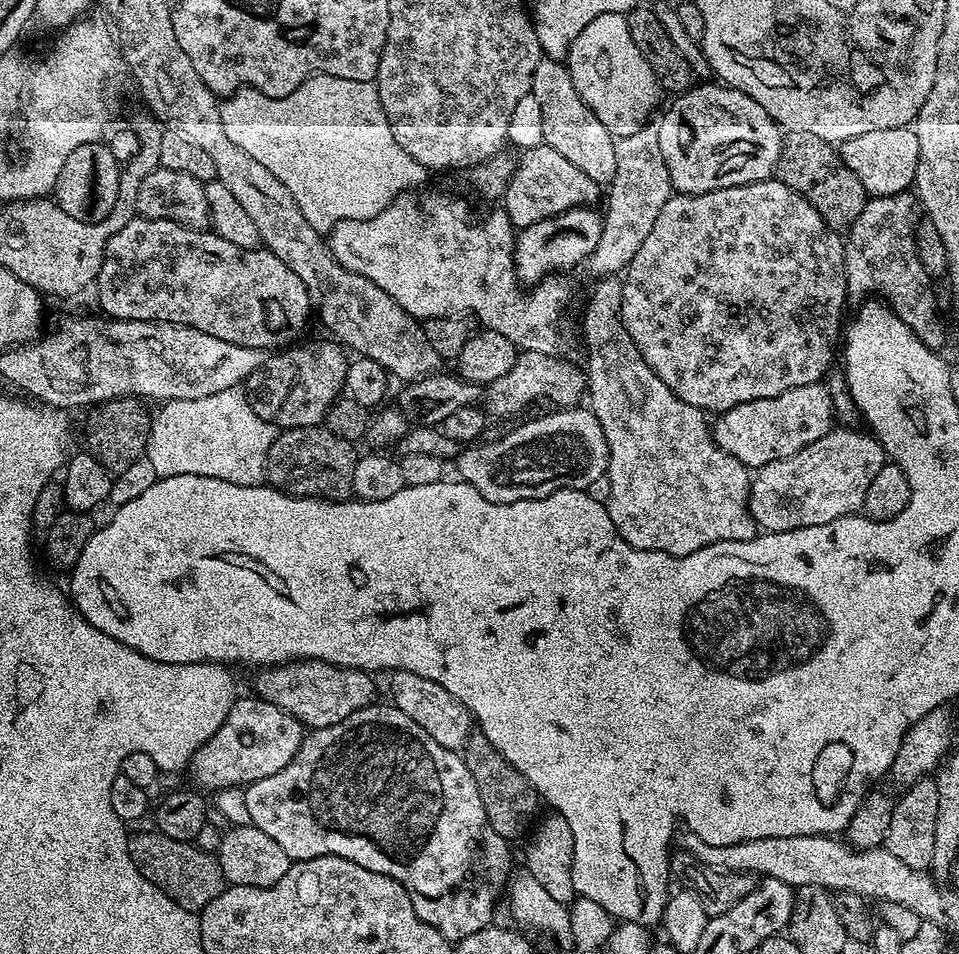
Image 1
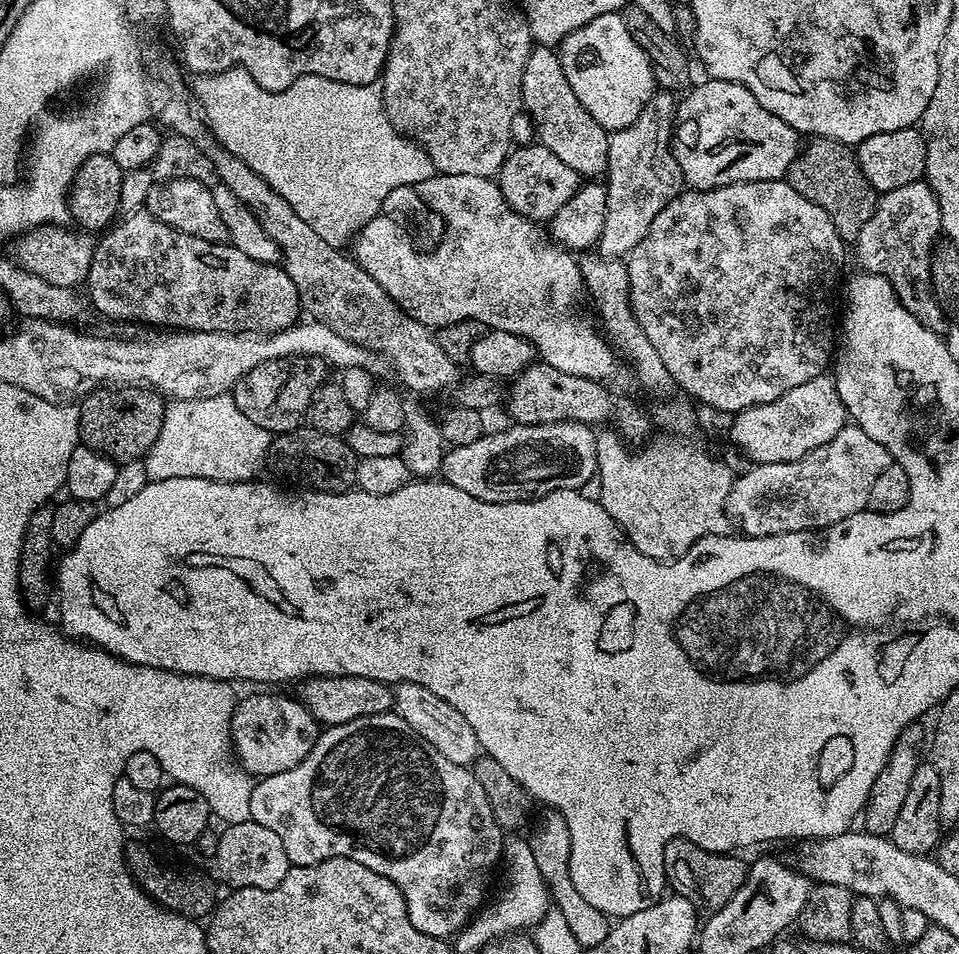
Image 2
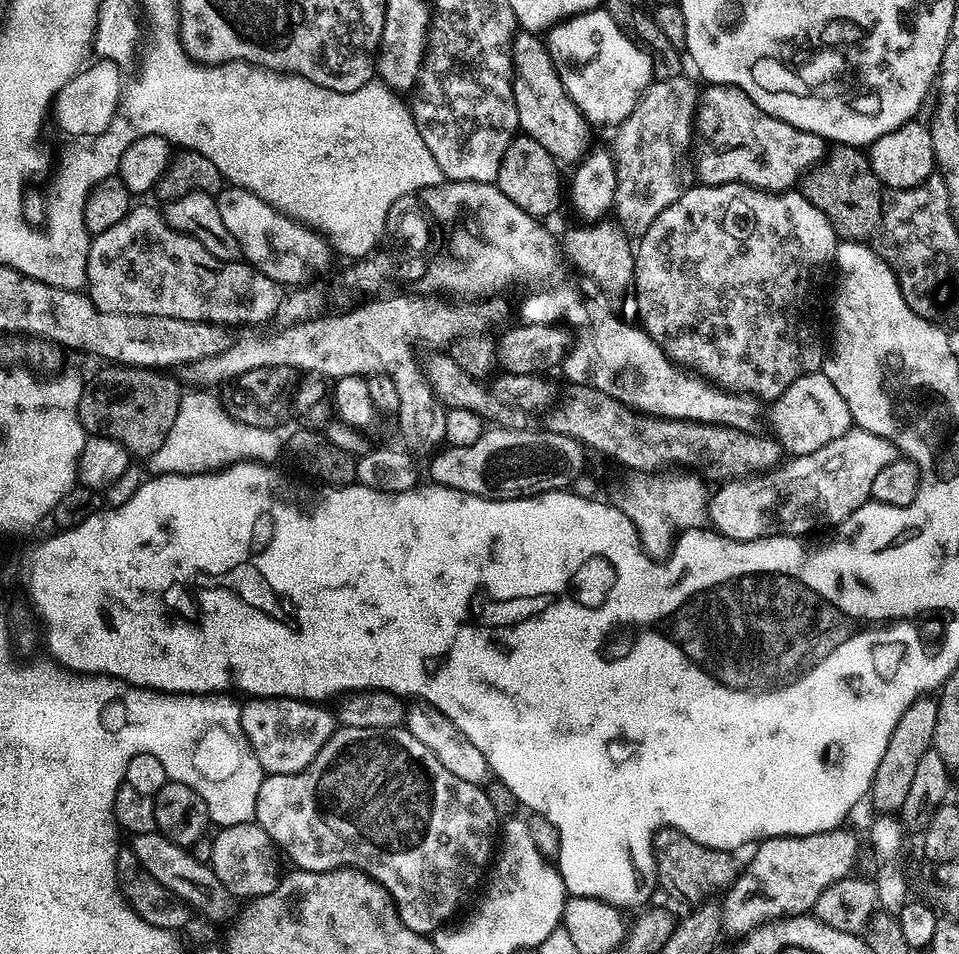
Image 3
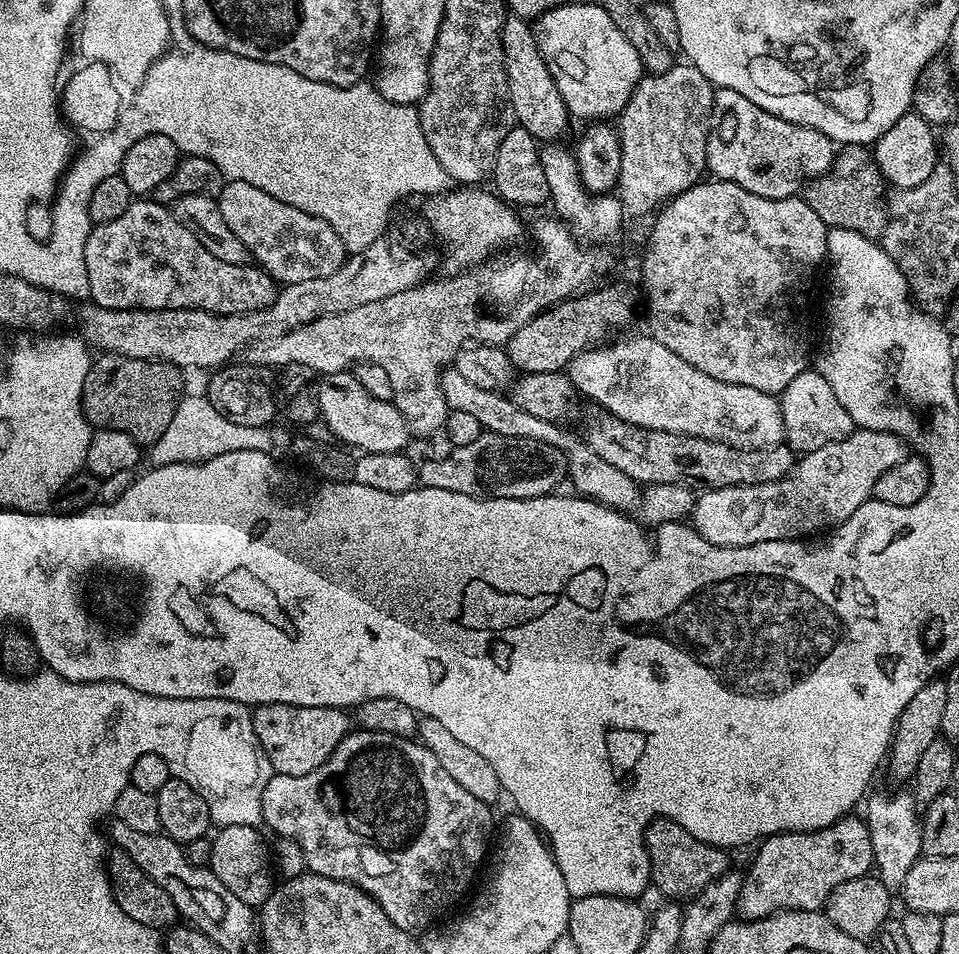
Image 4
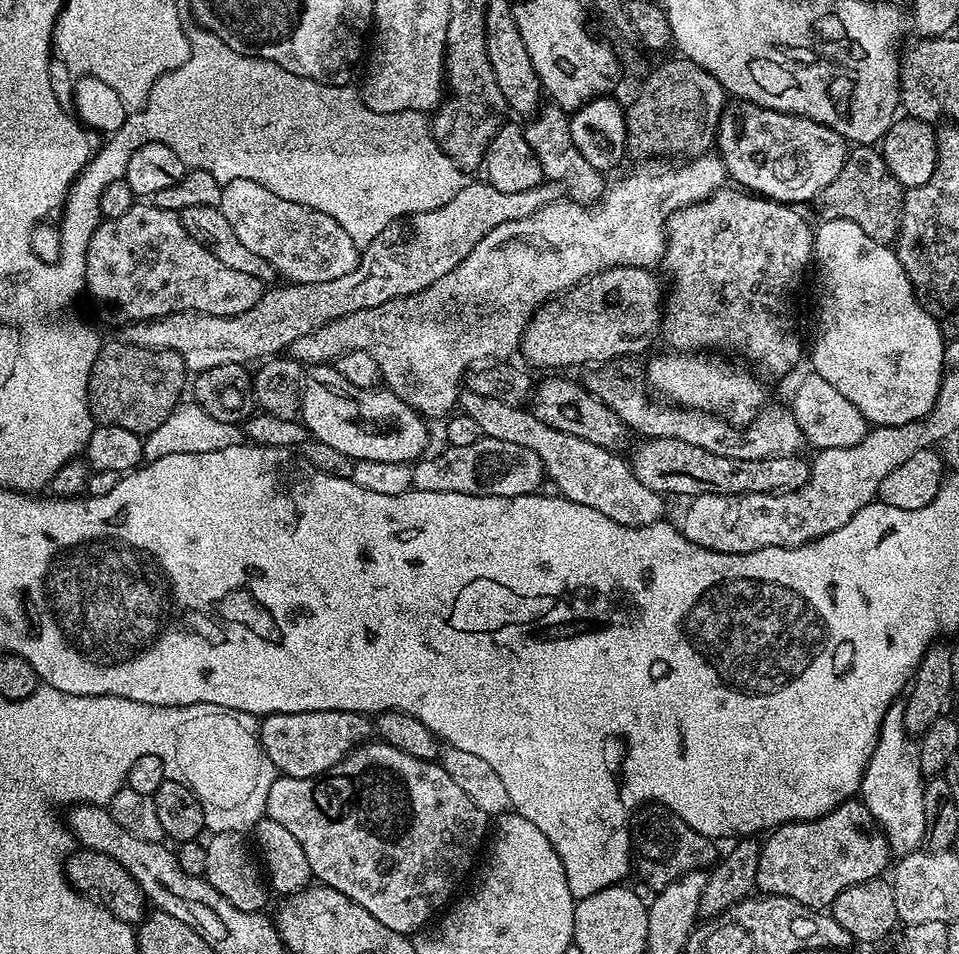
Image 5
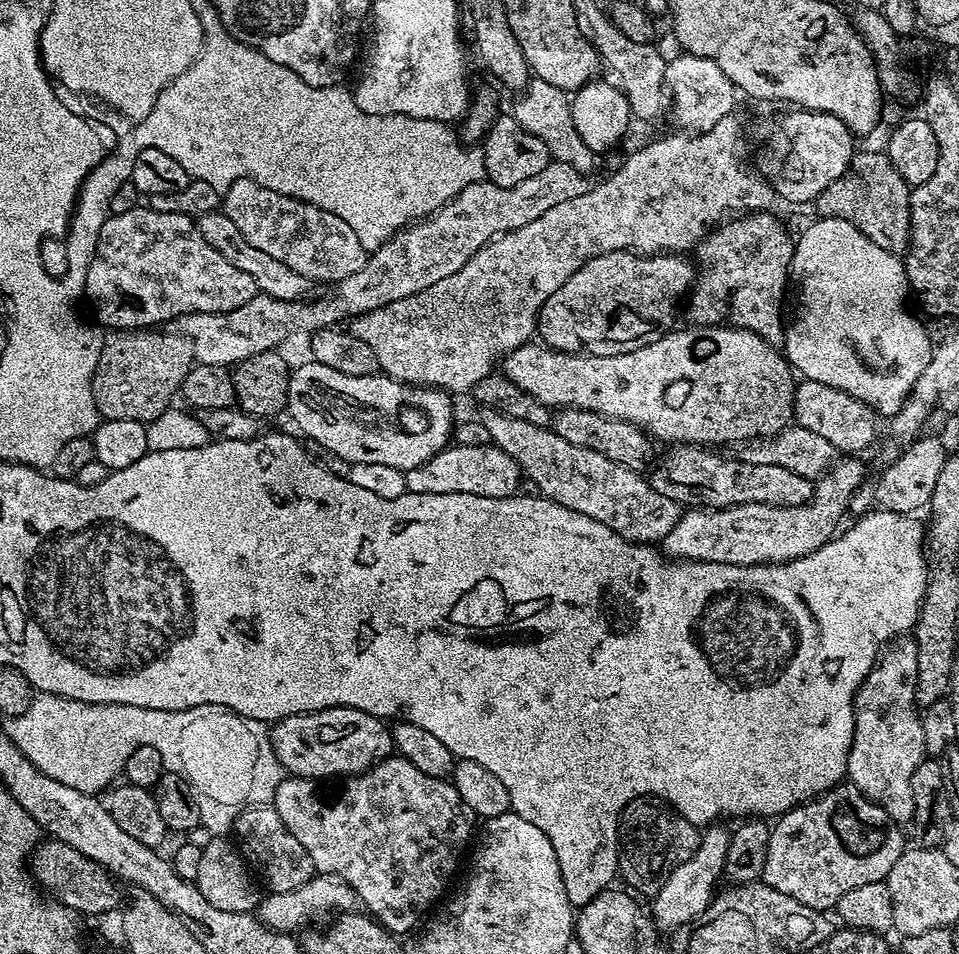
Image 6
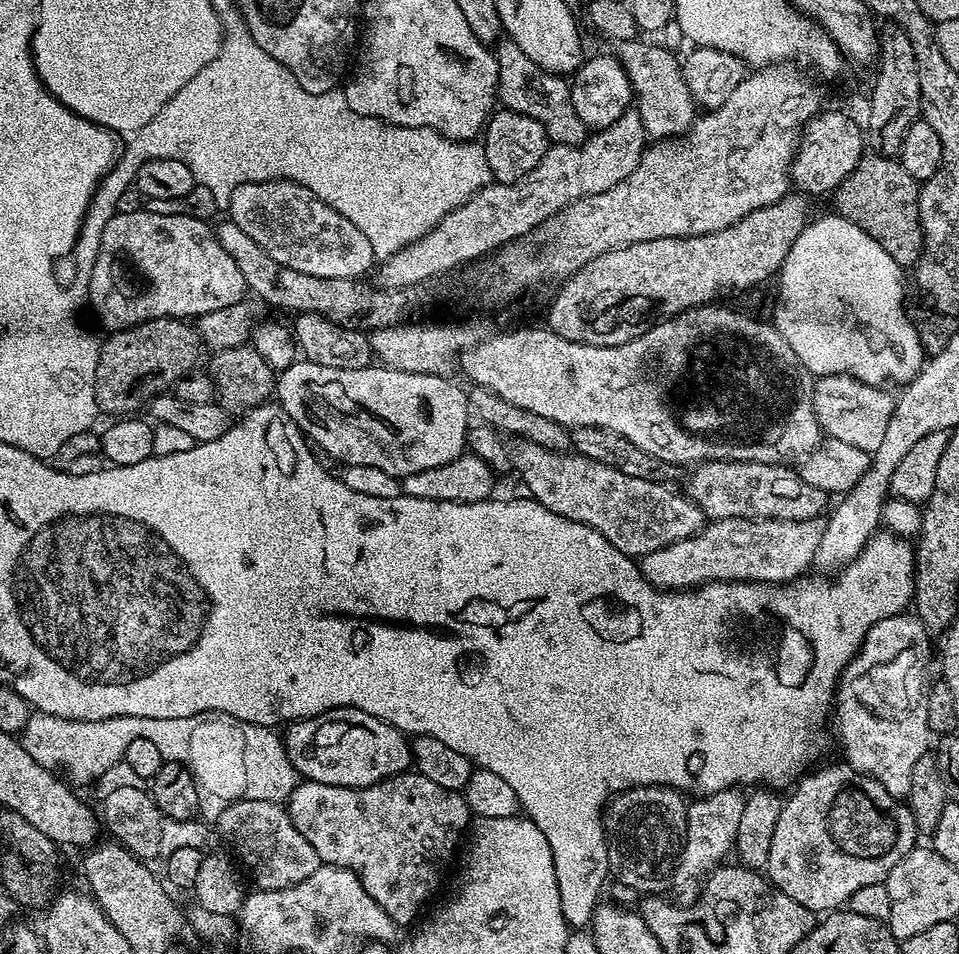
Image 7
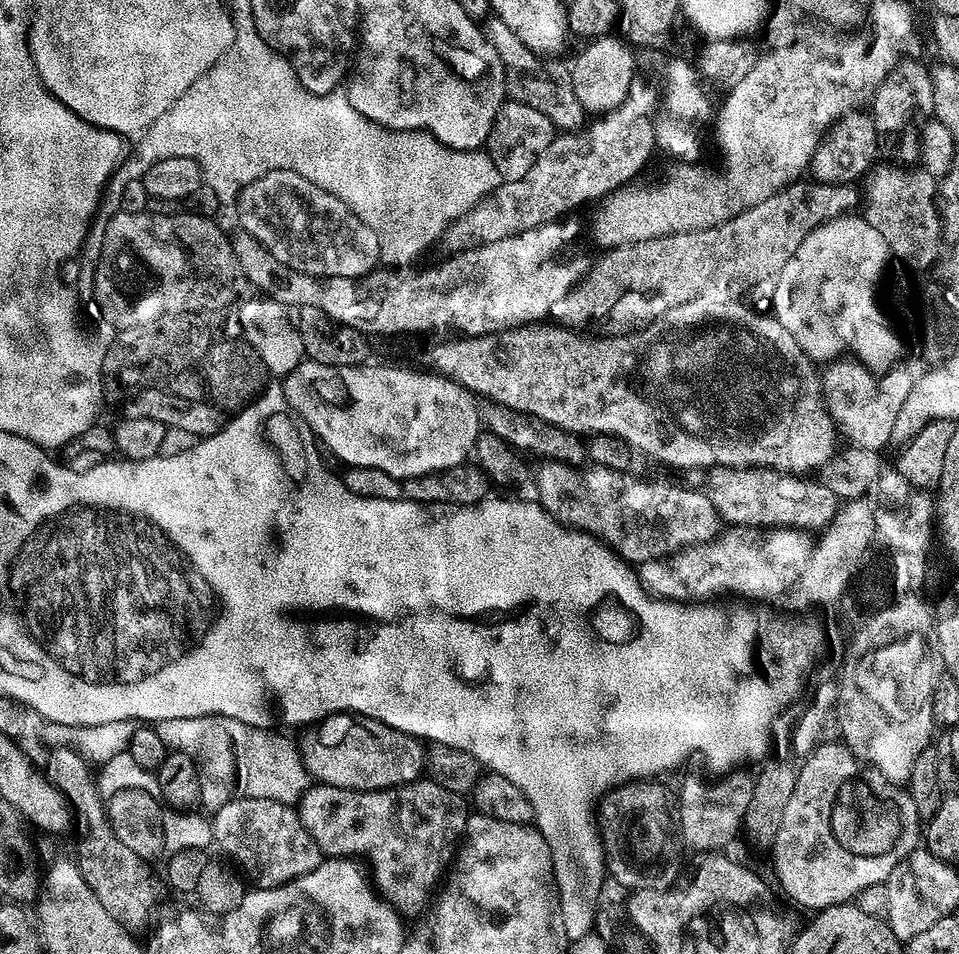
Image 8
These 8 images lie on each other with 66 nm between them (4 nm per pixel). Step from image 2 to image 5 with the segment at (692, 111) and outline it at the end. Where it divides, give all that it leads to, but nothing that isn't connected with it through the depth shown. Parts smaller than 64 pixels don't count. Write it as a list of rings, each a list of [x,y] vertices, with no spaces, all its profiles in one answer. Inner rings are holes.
[[[732,102],[727,105],[724,109],[724,113],[720,116],[720,127],[716,130],[716,138],[714,141],[715,147],[720,147],[718,151],[718,158],[724,164],[725,173],[729,177],[732,176],[737,180],[741,189],[747,190],[749,193],[757,196],[762,196],[766,200],[776,200],[780,204],[791,204],[793,206],[800,206],[803,200],[808,202],[815,201],[816,195],[822,190],[826,190],[826,186],[830,186],[830,182],[834,182],[834,178],[838,178],[838,173],[842,171],[842,166],[848,161],[848,154],[850,151],[849,141],[845,140],[844,137],[839,136],[836,131],[830,126],[825,124],[819,124],[814,122],[810,118],[805,116],[792,116],[789,112],[779,112],[778,110],[770,110],[769,108],[763,108],[757,104],[750,104],[747,102]]]

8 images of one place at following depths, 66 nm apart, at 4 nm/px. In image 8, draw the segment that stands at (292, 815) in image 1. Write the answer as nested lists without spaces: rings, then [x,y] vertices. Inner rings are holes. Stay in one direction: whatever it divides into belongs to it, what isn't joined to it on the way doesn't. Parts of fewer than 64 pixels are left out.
[[[421,778],[412,784],[373,792],[346,790],[329,784],[312,786],[300,797],[298,811],[300,821],[304,823],[325,857],[363,858],[374,872],[376,867],[378,888],[384,899],[401,917],[409,918],[408,916],[416,915],[419,917],[429,907],[446,869],[453,863],[470,815],[469,809],[464,809],[464,803],[465,797],[446,790],[446,786],[431,778]]]

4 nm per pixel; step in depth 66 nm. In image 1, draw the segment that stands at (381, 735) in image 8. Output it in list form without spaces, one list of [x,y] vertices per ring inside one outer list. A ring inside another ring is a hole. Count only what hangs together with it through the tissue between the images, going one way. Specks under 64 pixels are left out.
[[[255,694],[237,699],[226,722],[192,756],[190,772],[196,775],[199,787],[219,790],[240,788],[278,774],[298,754],[306,729],[298,718],[284,712],[277,704],[261,700]]]

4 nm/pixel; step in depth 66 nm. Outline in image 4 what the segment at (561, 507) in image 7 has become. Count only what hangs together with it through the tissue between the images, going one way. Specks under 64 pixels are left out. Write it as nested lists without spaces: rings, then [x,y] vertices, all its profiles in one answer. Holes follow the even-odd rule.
[[[448,366],[440,373],[440,385],[442,394],[448,399],[449,409],[453,412],[471,414],[480,423],[484,432],[493,432],[503,436],[514,436],[516,438],[530,438],[543,444],[549,444],[560,449],[566,457],[566,472],[570,477],[575,491],[585,499],[598,501],[608,508],[615,508],[616,511],[629,511],[639,505],[640,490],[635,480],[631,480],[622,470],[610,466],[596,453],[583,439],[571,436],[563,432],[560,424],[552,424],[542,418],[534,418],[534,414],[526,414],[526,410],[518,410],[514,402],[503,391],[482,389],[474,386],[469,380],[462,378],[456,367]]]

